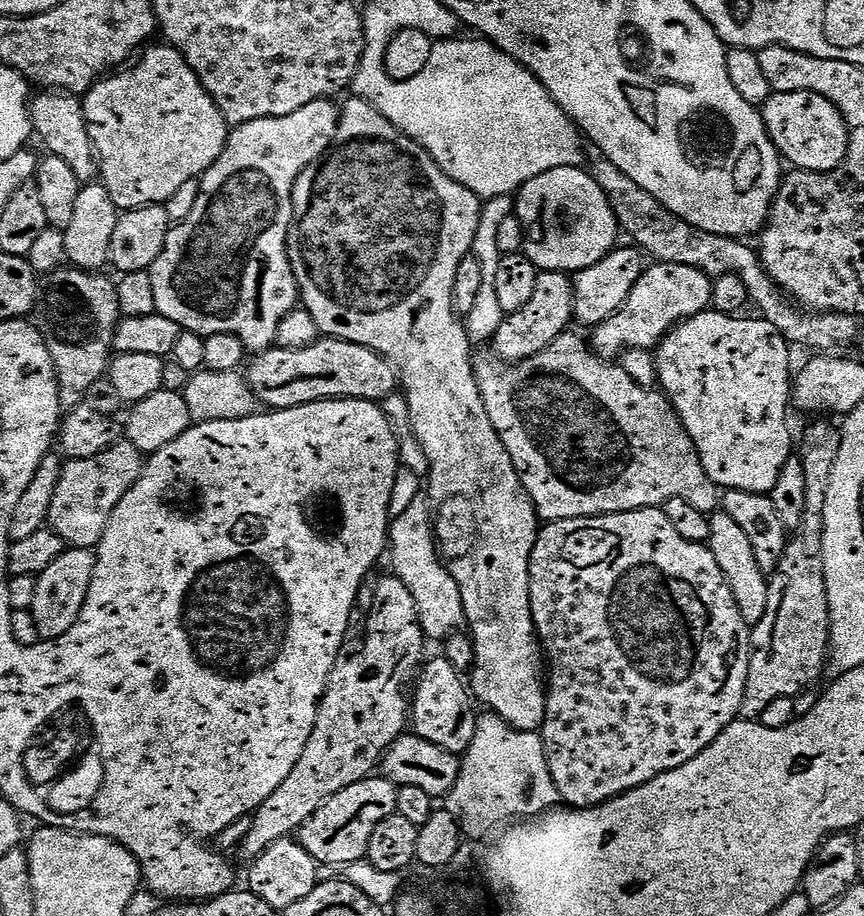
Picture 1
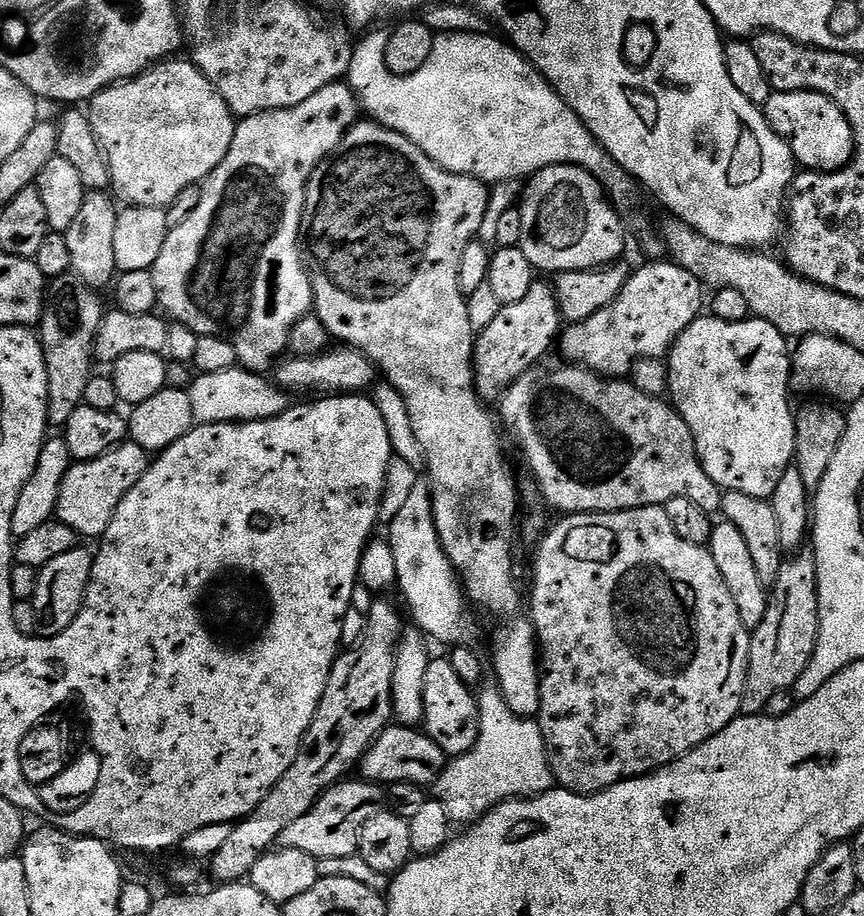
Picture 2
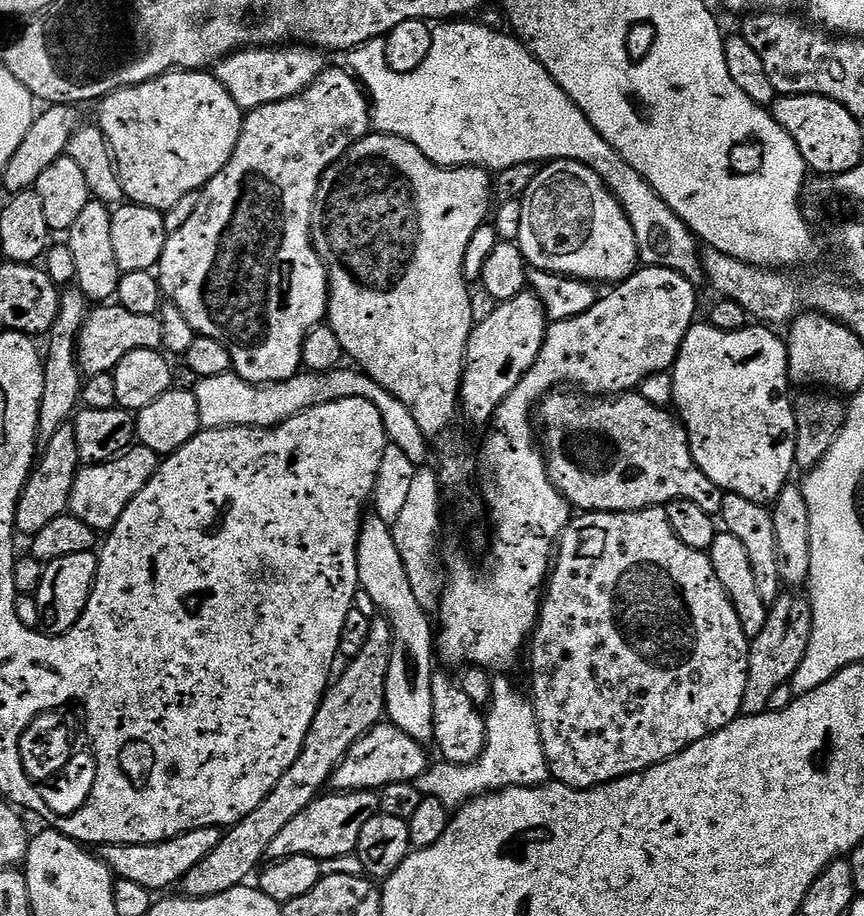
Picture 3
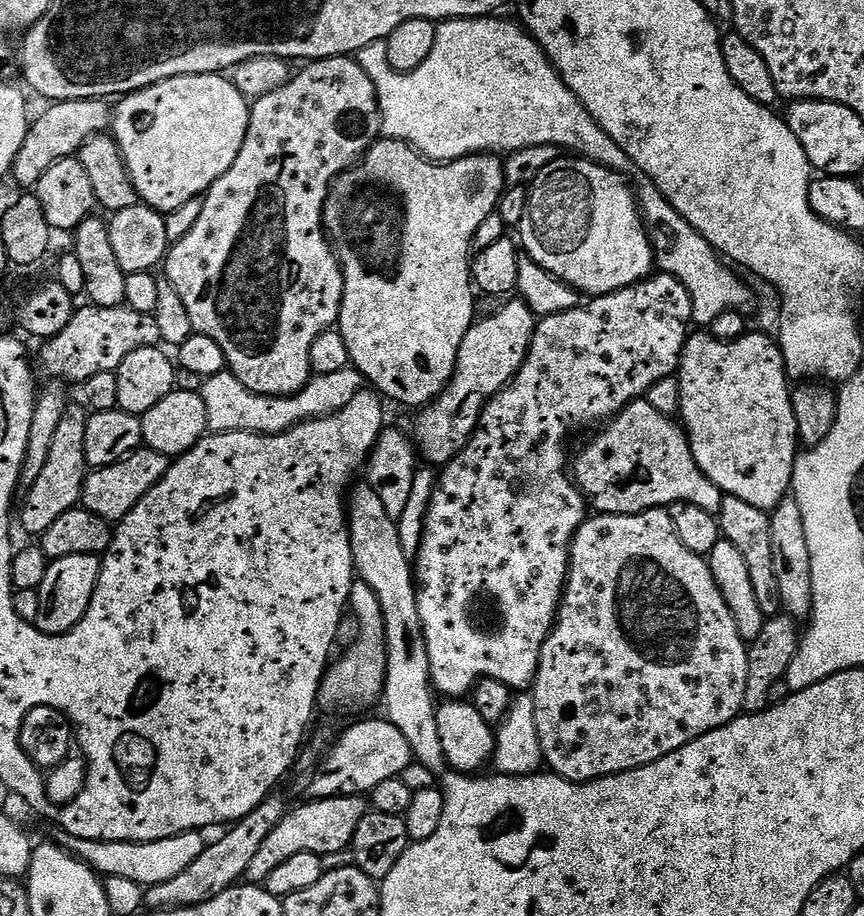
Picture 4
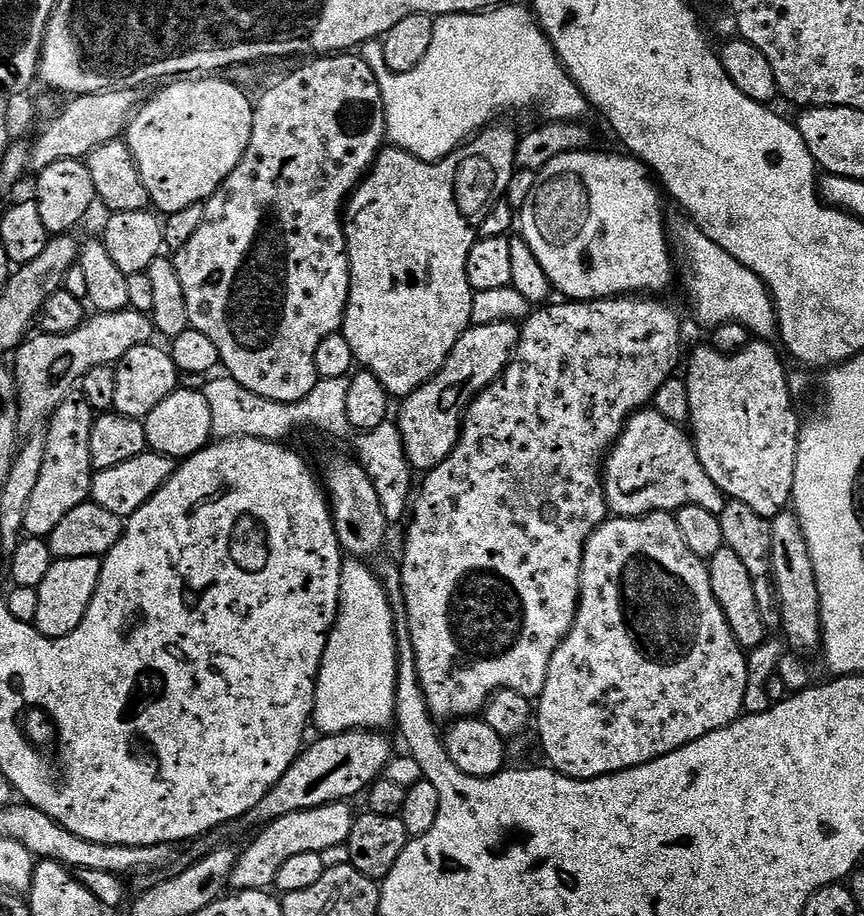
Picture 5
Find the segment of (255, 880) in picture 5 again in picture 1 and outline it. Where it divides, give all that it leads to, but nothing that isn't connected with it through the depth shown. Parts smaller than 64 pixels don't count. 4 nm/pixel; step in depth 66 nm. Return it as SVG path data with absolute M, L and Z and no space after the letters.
M373 774L354 786L346 786L334 794L306 821L299 830L300 845L316 860L317 865L339 866L346 862L365 859L370 846L370 834L374 834L378 822L396 815L398 806L397 785L384 779L383 775Z

